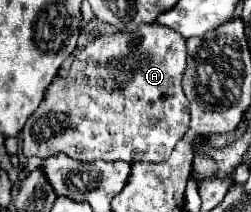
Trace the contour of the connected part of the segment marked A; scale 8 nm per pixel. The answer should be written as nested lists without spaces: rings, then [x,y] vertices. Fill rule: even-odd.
[[[157,22],[143,24],[133,34],[115,32],[95,38],[73,58],[71,70],[51,82],[37,112],[27,120],[23,128],[23,154],[45,160],[63,152],[81,162],[125,160],[133,164],[141,160],[167,160],[191,124],[189,100],[183,92],[187,56],[187,40]]]

